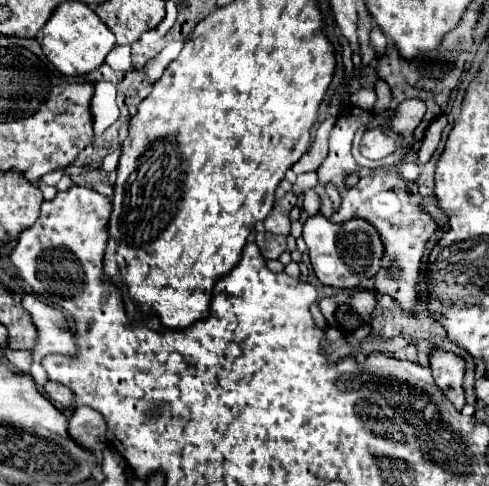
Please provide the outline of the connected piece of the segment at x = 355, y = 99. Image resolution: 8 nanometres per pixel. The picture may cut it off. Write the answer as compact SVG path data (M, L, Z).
M358 89L358 91L354 91L350 95L350 101L356 107L362 107L366 111L372 111L372 107L376 103L376 93L374 93L374 89Z

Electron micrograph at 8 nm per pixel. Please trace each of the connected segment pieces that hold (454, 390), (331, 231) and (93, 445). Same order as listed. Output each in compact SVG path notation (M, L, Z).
M434 349L430 353L430 369L436 385L444 391L446 397L450 397L452 405L460 411L466 403L466 395L462 387L466 375L466 361L452 351Z
M324 215L308 217L304 223L304 241L308 245L312 269L320 283L338 287L338 289L354 289L364 281L372 279L380 269L382 257L382 241L378 231L362 219L350 219L342 225L330 223Z
M90 407L74 409L68 431L74 441L78 441L82 447L90 451L98 451L104 447L106 421L102 421L102 415Z

